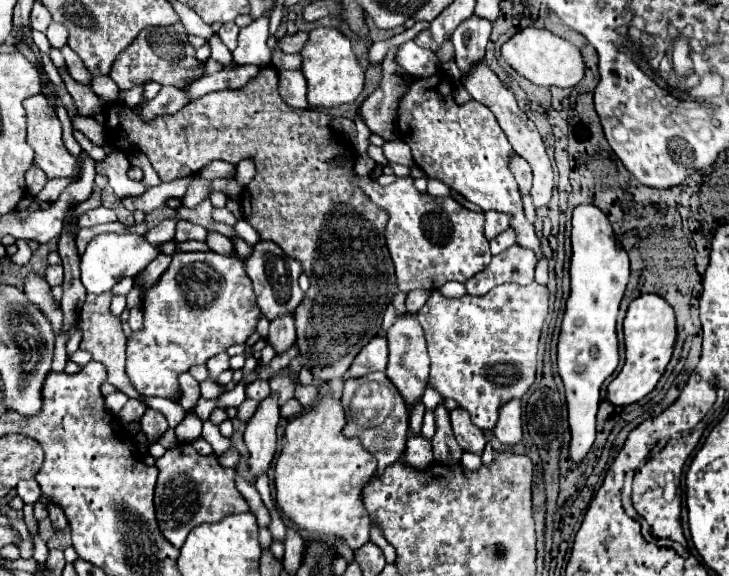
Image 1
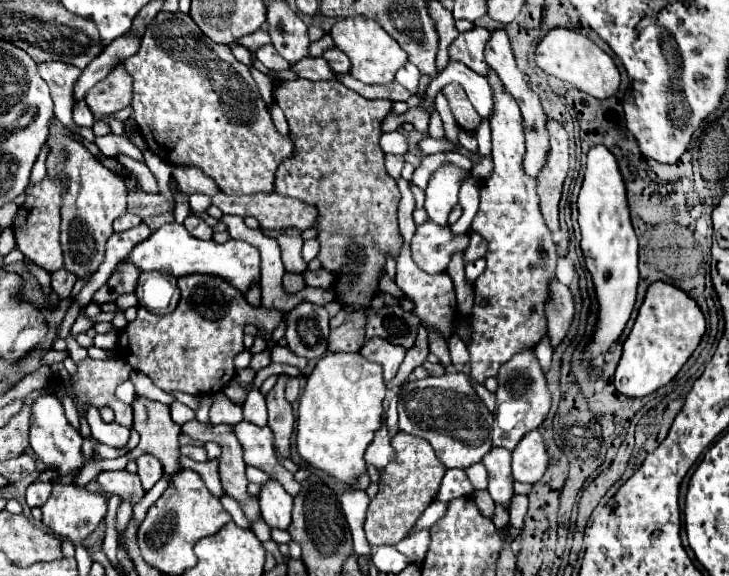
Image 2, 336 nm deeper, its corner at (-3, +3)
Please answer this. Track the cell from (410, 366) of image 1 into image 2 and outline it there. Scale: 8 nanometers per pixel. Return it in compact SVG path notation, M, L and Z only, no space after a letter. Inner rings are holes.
M447 373L445 383L405 383L399 391L399 429L427 439L447 469L467 469L469 465L479 463L493 447L493 413L485 407L471 387L469 377L463 373Z

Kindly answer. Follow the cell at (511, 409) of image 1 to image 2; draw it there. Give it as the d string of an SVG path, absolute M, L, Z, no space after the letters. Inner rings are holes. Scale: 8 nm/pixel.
M539 431L527 433L513 453L513 479L519 483L537 483L549 465L549 453Z

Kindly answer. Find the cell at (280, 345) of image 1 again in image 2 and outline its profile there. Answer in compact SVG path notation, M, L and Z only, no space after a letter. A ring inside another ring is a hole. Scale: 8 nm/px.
M279 375L275 387L267 393L267 409L269 409L269 427L273 431L275 451L283 459L291 459L291 435L295 427L295 417L291 405L285 401L283 385L287 383L287 375Z

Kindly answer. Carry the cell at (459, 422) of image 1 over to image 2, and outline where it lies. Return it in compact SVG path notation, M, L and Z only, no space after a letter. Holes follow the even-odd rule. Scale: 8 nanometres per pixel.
M491 449L487 457L483 459L483 465L489 471L489 487L491 499L501 505L503 509L509 509L511 499L515 495L513 491L513 475L511 475L511 453L507 449Z

